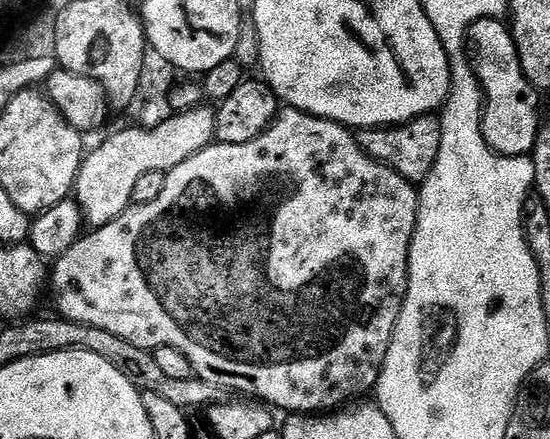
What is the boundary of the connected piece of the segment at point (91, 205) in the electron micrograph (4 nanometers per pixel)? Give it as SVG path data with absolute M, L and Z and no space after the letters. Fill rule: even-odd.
M199 104L192 109L172 113L150 128L133 124L128 130L119 130L109 135L92 154L90 151L81 164L73 191L74 200L84 217L91 220L90 225L98 228L124 214L131 202L133 188L137 188L137 180L141 180L145 172L166 172L177 168L177 164L189 160L189 156L212 145L216 141L216 115L214 109Z

